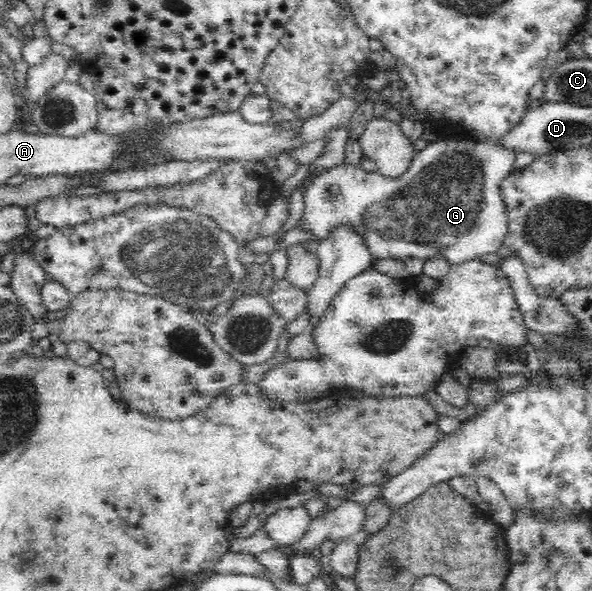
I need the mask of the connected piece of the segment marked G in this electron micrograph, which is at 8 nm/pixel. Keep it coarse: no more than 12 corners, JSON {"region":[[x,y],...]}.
{"region":[[444,138],[400,178],[312,179],[298,228],[452,266],[509,236],[514,152]]}

